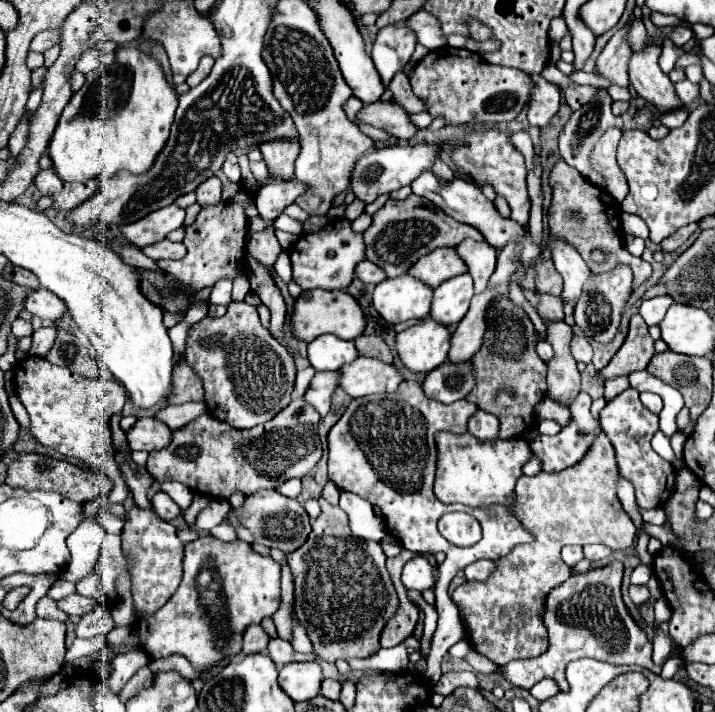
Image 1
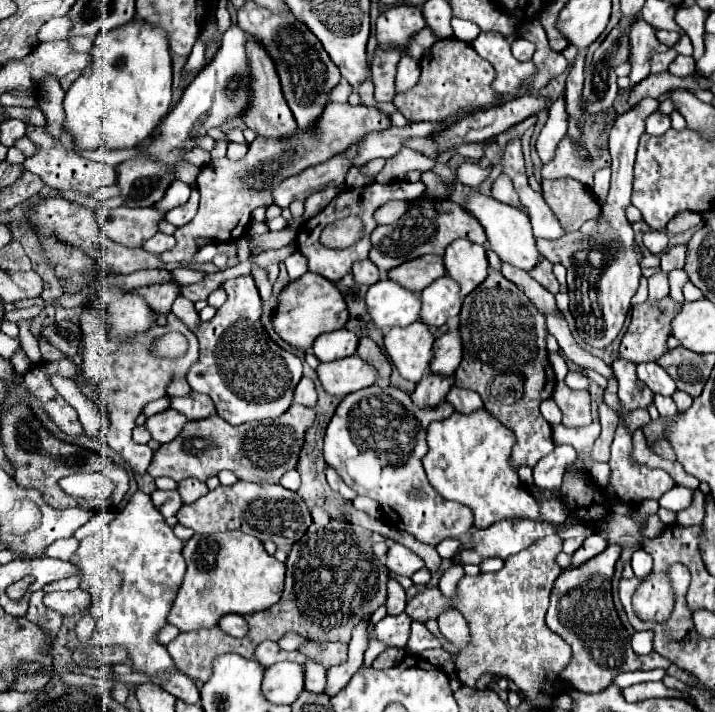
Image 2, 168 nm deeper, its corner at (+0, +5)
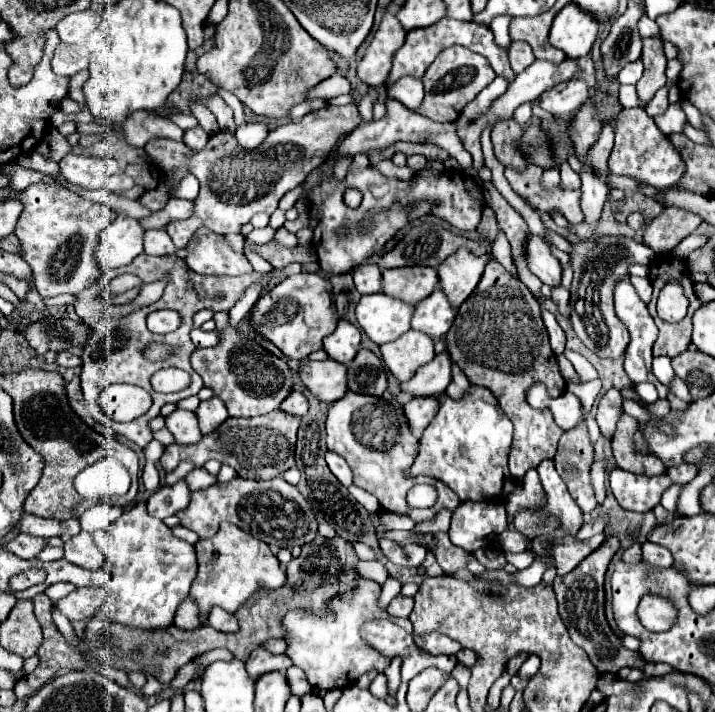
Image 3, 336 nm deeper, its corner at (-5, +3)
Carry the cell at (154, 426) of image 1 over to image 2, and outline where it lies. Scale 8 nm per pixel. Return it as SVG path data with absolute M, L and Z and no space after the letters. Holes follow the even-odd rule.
M163 410L151 418L147 418L145 428L149 430L151 438L157 440L159 444L167 444L171 440L175 440L175 436L183 430L183 424L187 422L187 418L175 410Z

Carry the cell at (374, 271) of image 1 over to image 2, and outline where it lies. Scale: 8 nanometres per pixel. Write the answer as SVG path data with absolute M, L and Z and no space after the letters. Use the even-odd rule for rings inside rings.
M369 258L367 260L359 260L359 262L353 264L353 276L355 276L355 280L359 284L365 284L365 286L371 286L381 278L377 266Z

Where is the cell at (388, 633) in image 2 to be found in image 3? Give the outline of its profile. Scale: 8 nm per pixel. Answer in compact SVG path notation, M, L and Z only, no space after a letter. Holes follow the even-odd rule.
M360 578L358 584L350 590L350 594L336 594L326 602L326 614L318 616L312 610L290 610L282 618L282 626L288 630L286 642L286 656L292 660L294 666L302 668L306 672L306 678L312 688L318 690L334 690L334 688L348 688L356 684L356 680L376 668L378 672L384 672L384 668L390 664L388 658L378 654L374 648L366 646L360 640L360 624L374 619L389 619L390 622L398 624L406 632L412 633L412 622L406 618L394 618L388 616L386 610L376 610L378 598L380 598L382 586Z

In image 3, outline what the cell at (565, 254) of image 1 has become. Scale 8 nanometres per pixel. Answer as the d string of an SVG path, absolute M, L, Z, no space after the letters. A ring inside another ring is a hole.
M524 102L516 108L514 112L514 118L518 120L520 126L528 126L532 122L532 102Z

